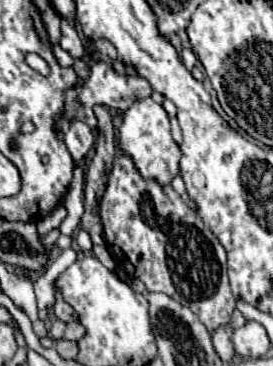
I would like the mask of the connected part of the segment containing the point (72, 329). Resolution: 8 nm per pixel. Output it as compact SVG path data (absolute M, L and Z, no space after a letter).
M79 322L67 324L64 337L68 340L78 341L84 337L84 327Z

